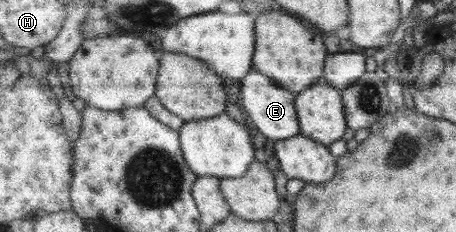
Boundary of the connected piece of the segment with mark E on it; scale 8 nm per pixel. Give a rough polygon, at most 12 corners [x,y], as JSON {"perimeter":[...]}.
{"perimeter":[[252,70],[243,105],[269,139],[302,134],[297,94]]}

